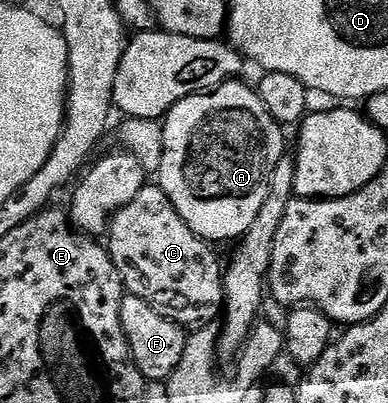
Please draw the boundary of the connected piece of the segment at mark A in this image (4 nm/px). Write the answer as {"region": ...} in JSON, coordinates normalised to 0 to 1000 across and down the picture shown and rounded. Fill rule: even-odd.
{"region":[[[598,196],[582,201],[575,211],[562,211],[541,231],[487,236],[451,258],[430,278],[428,290],[418,293],[420,333],[425,335],[425,385],[415,395],[415,414],[405,432],[405,457],[412,469],[425,474],[425,484],[446,504],[446,514],[466,533],[466,543],[477,543],[482,561],[536,603],[595,596],[595,600],[603,600],[608,593],[624,591],[626,581],[642,573],[642,563],[652,563],[652,543],[662,543],[662,524],[673,524],[673,514],[693,484],[693,444],[704,434],[704,414],[714,414],[714,404],[735,387],[735,370],[729,370],[732,323],[709,303],[704,285],[693,285],[683,256],[673,256],[665,228],[649,213],[644,221],[642,213],[624,211],[621,203],[624,199]]]}

